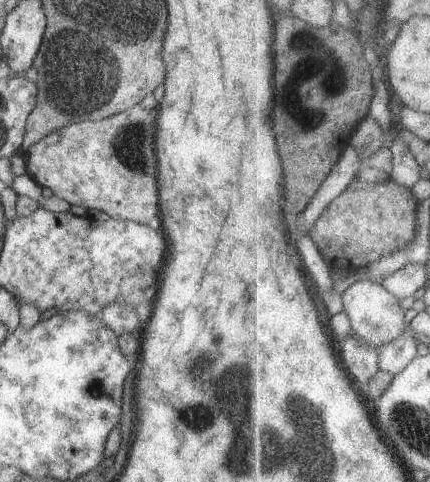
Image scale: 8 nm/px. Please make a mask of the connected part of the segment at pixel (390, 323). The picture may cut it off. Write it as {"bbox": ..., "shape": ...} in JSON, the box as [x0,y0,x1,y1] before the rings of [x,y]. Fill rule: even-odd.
{"bbox":[343,280,410,349],"shape":[[[363,280],[350,286],[343,294],[346,312],[351,316],[355,336],[368,341],[377,349],[399,339],[410,329],[408,319],[405,319],[406,309],[401,307],[401,298],[387,289],[384,283]]]}

